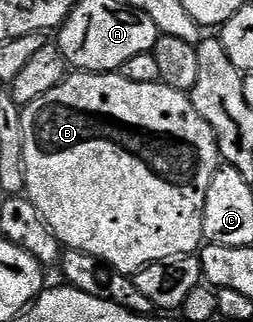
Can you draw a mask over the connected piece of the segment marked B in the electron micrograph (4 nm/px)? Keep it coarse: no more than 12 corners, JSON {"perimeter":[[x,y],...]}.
{"perimeter":[[75,71],[22,106],[25,195],[134,275],[204,244],[188,94]]}

